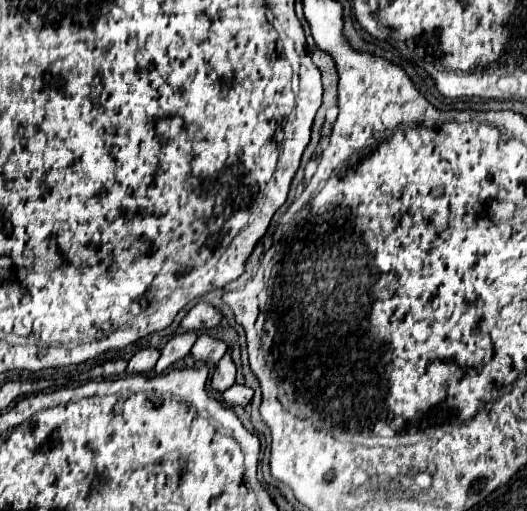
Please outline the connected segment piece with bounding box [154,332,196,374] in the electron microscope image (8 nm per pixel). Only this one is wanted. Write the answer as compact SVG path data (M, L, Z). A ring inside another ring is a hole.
M184 332L184 334L178 334L178 336L170 338L168 344L162 348L162 354L160 354L160 360L154 366L154 372L162 374L172 364L180 362L184 356L190 354L190 348L192 348L194 342L196 342L196 334L194 332Z

